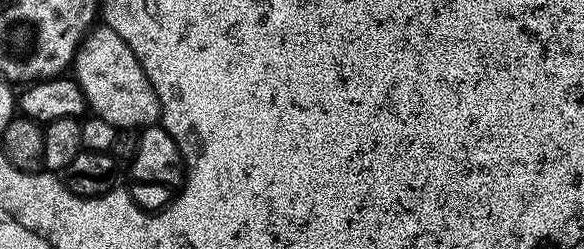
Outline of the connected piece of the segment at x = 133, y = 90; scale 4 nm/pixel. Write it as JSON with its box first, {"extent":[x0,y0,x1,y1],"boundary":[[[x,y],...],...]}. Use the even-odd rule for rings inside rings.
{"extent":[70,25,159,131],"boundary":[[[97,25],[80,39],[70,70],[88,101],[88,110],[95,117],[106,120],[106,124],[117,130],[139,131],[145,126],[159,123],[158,96],[146,72],[142,72],[142,64],[138,64],[126,40],[122,40],[122,36],[118,36],[118,32],[110,27]]]}

